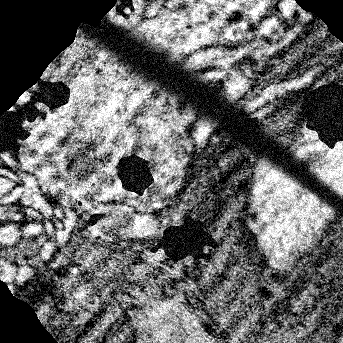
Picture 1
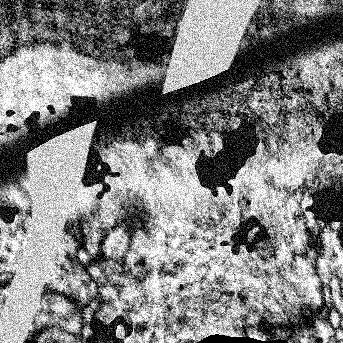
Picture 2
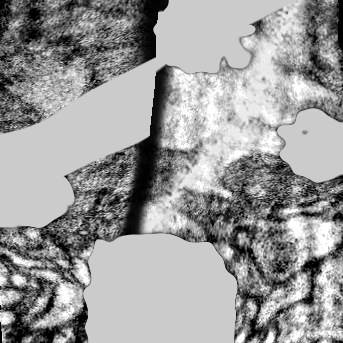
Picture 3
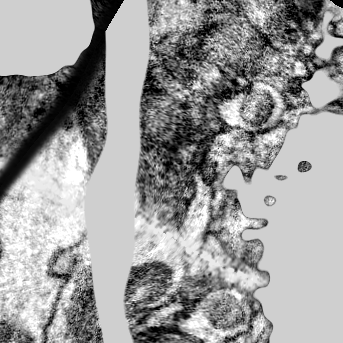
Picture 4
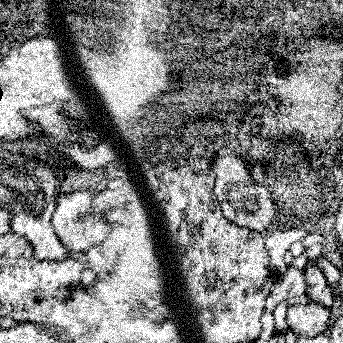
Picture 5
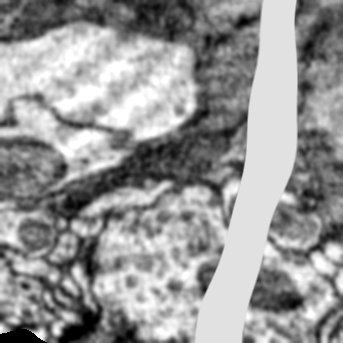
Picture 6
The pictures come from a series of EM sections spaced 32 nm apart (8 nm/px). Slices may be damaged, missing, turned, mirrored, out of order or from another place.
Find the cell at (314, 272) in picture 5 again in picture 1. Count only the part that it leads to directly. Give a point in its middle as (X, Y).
(0, 213)

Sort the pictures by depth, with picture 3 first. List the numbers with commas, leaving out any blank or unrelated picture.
3, 6, 4, 1, 2, 5

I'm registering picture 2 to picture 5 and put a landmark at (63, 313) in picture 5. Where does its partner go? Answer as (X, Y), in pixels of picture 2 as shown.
(68, 286)

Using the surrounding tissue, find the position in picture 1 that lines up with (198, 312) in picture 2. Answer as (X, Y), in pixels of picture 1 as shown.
(65, 61)

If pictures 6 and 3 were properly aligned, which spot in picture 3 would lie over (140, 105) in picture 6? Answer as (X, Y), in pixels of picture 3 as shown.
(194, 115)

